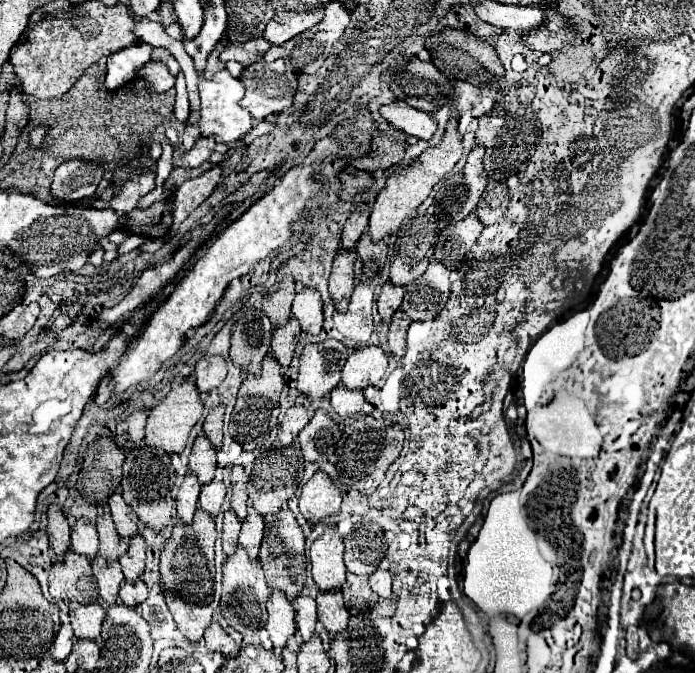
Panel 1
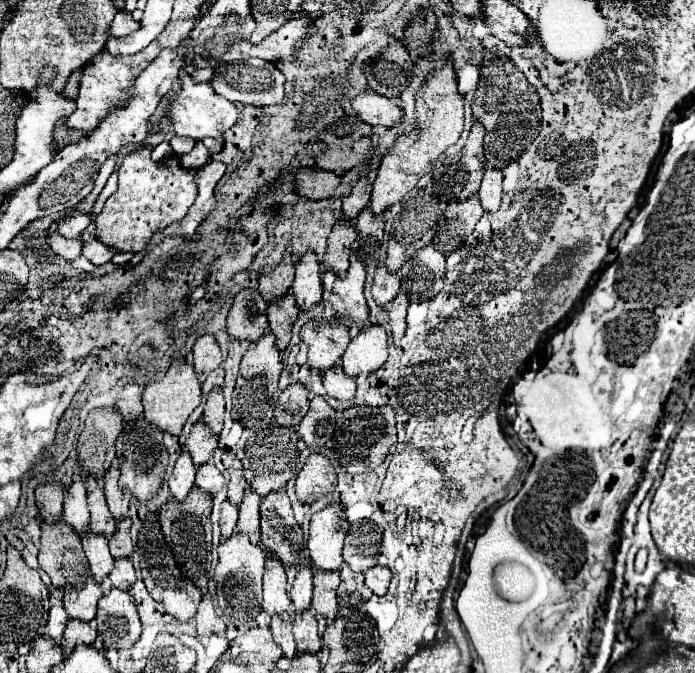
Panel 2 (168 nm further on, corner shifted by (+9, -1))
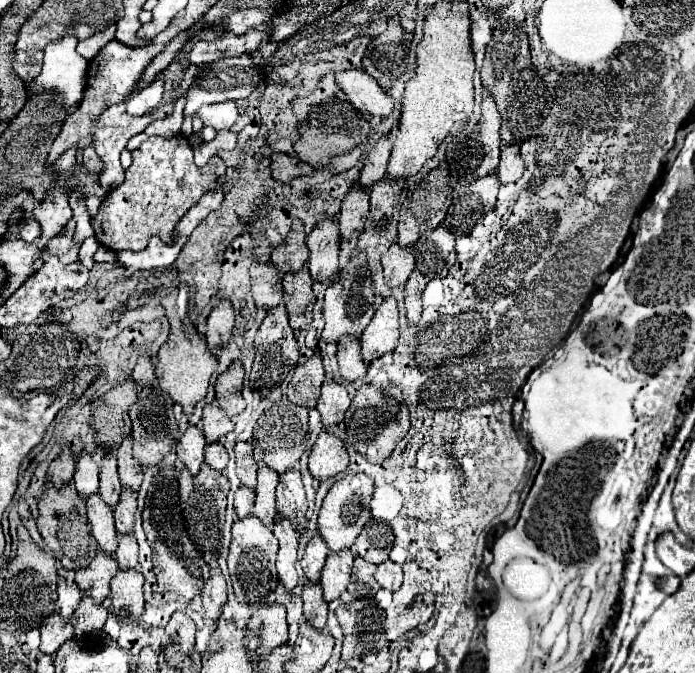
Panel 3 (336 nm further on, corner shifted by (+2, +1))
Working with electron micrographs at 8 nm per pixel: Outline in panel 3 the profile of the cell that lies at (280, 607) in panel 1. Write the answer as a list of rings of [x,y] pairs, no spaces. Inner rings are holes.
[[[277,514],[273,520],[273,534],[279,540],[279,554],[277,554],[277,570],[279,570],[279,580],[283,582],[285,588],[293,590],[299,582],[297,576],[297,530],[291,524],[289,518]]]

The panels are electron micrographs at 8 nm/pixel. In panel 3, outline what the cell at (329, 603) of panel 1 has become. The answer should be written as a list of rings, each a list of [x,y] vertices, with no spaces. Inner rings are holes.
[[[351,548],[329,552],[325,568],[321,570],[321,586],[327,602],[335,600],[347,588],[351,568],[353,568],[353,558],[355,558],[355,552]]]

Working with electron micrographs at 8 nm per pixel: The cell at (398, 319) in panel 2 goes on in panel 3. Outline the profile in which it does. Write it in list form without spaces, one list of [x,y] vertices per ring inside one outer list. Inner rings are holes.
[[[415,270],[405,284],[405,308],[407,308],[407,320],[411,322],[417,322],[421,318],[421,294],[425,290],[425,284],[427,278],[419,270]]]

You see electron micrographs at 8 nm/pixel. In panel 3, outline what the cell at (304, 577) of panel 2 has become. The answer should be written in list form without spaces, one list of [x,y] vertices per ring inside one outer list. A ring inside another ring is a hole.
[[[315,534],[307,548],[305,548],[305,554],[303,554],[303,560],[301,560],[301,566],[303,566],[303,572],[307,576],[309,582],[319,582],[319,576],[321,576],[321,568],[325,564],[325,558],[329,554],[329,548],[325,544],[325,540],[321,540],[321,534]]]

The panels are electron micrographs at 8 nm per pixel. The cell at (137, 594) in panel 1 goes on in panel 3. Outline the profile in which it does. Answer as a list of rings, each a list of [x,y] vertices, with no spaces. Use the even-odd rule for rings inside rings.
[[[117,534],[119,546],[115,558],[119,568],[135,568],[137,566],[137,540],[133,534]]]

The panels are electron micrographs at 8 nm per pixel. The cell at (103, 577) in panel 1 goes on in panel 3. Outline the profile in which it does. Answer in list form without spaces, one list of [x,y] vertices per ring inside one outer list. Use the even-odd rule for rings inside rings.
[[[99,492],[89,496],[87,516],[93,526],[93,536],[97,538],[101,550],[113,554],[117,550],[117,530],[115,530],[115,522],[113,522],[113,508],[103,502]]]

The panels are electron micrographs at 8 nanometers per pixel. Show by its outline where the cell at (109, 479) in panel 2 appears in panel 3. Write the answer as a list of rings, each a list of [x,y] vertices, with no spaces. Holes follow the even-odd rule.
[[[129,434],[129,436],[123,438],[123,442],[117,448],[117,462],[119,462],[119,478],[121,478],[121,484],[137,492],[139,486],[141,486],[141,480],[143,480],[143,468],[133,458],[131,444],[133,444],[133,438]]]

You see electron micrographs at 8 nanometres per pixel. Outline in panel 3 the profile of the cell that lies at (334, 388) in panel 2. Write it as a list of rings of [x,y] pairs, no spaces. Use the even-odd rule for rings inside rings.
[[[341,336],[337,360],[341,368],[341,376],[347,380],[363,380],[365,378],[365,362],[361,358],[361,344],[357,336]]]

